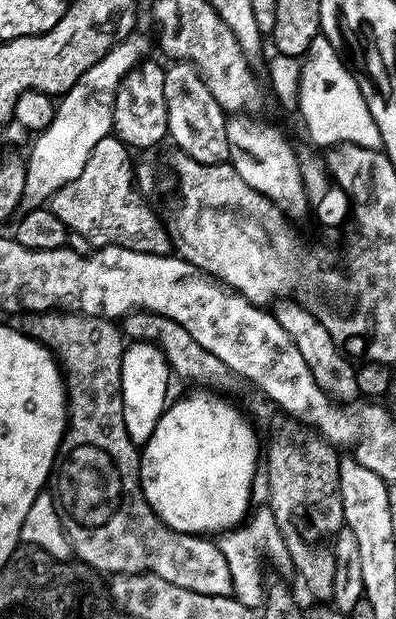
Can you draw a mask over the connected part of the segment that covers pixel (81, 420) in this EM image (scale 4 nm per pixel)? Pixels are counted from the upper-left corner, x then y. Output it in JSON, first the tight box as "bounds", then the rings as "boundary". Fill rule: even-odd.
{"bounds":[23,310,233,596],"boundary":[[[67,310],[34,312],[25,315],[23,320],[23,331],[33,336],[38,343],[46,345],[52,351],[63,375],[64,387],[68,390],[68,426],[64,429],[64,440],[60,444],[59,452],[56,454],[54,475],[50,480],[50,491],[55,496],[57,512],[60,515],[64,532],[68,536],[68,543],[72,545],[75,559],[87,564],[89,568],[95,570],[97,573],[152,572],[158,578],[166,578],[166,582],[174,582],[174,586],[182,586],[184,590],[194,590],[198,594],[210,594],[211,596],[233,595],[232,571],[226,562],[223,552],[220,550],[219,543],[215,539],[205,538],[200,534],[179,532],[170,526],[166,526],[156,517],[154,510],[148,505],[146,498],[142,494],[142,486],[140,485],[140,452],[136,445],[132,443],[130,435],[127,433],[122,414],[122,358],[126,347],[126,340],[121,333],[121,329],[111,319],[103,316],[82,316],[78,312]]]}

